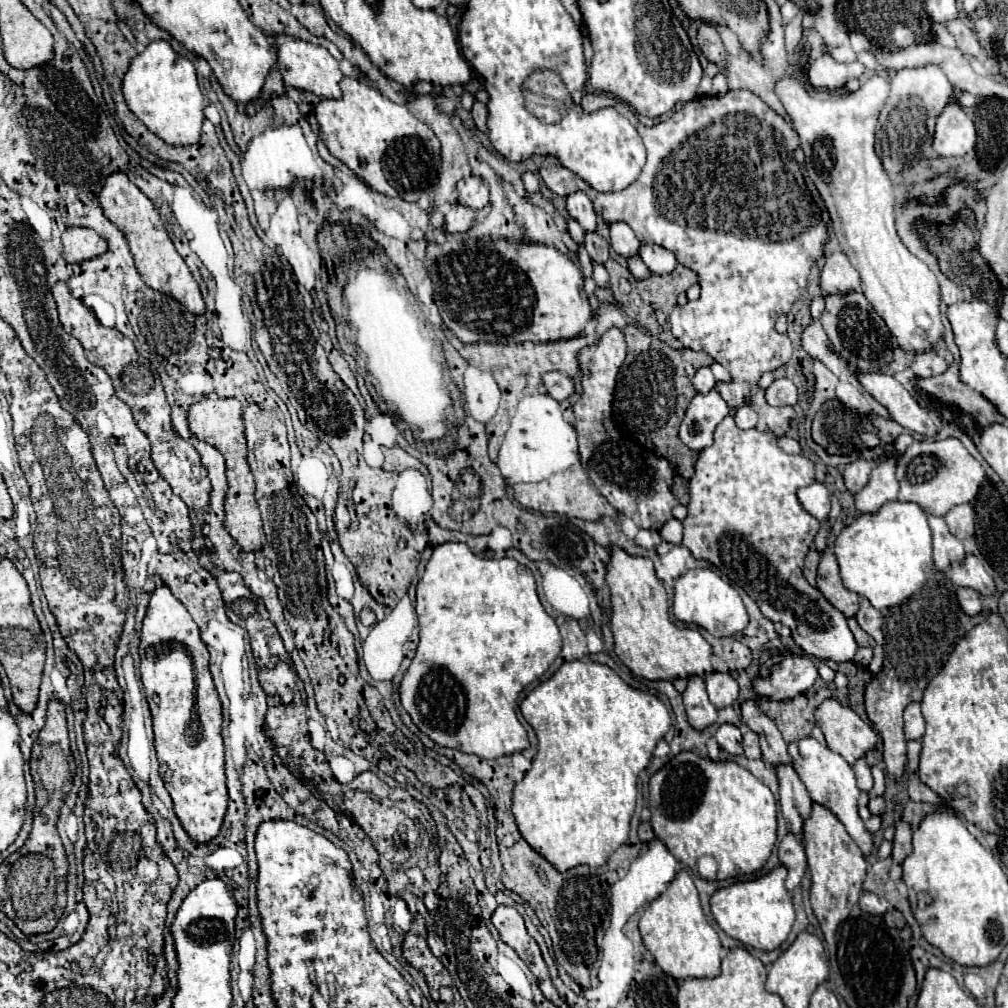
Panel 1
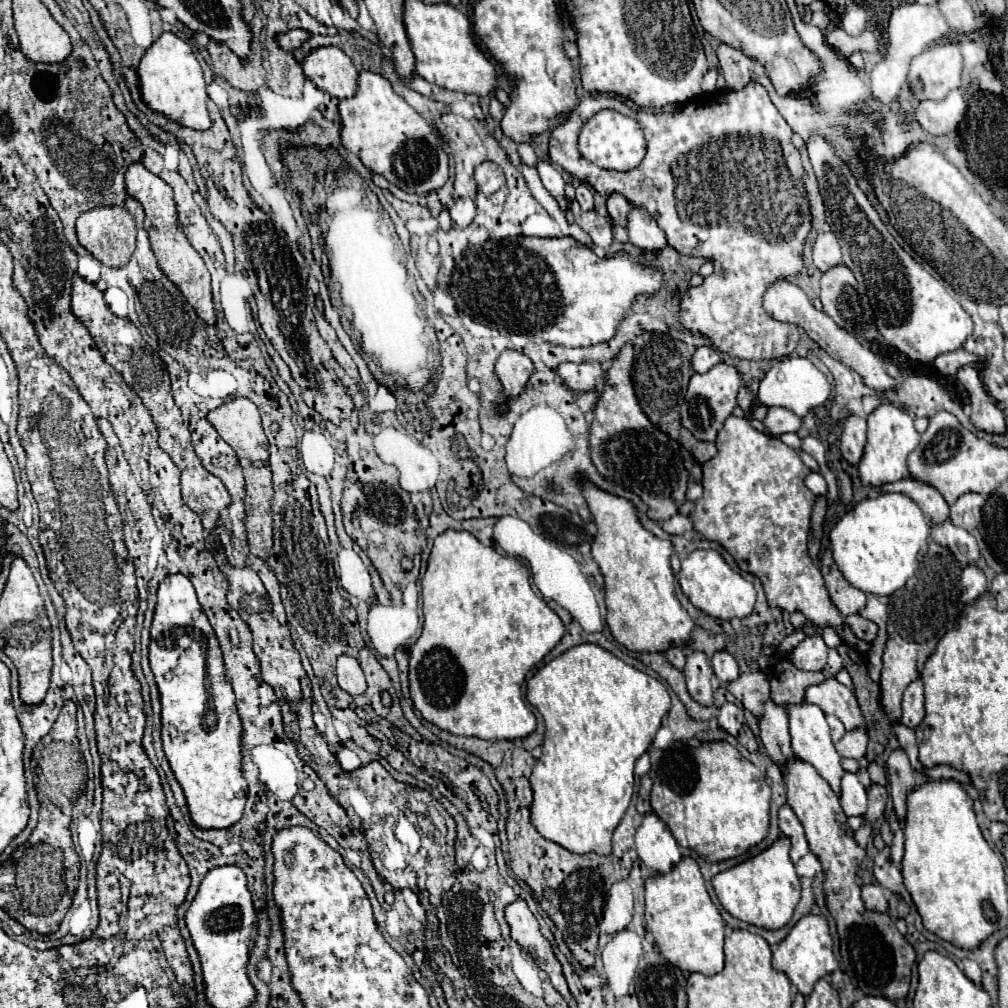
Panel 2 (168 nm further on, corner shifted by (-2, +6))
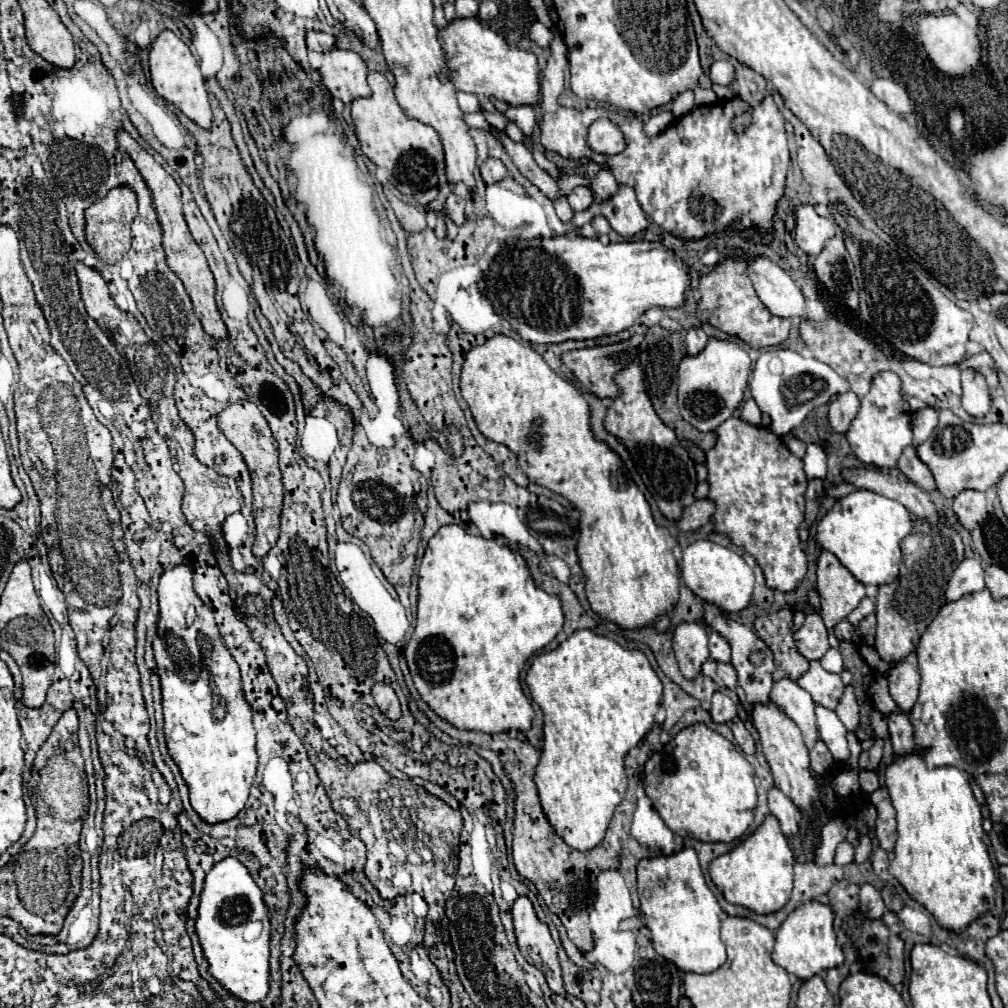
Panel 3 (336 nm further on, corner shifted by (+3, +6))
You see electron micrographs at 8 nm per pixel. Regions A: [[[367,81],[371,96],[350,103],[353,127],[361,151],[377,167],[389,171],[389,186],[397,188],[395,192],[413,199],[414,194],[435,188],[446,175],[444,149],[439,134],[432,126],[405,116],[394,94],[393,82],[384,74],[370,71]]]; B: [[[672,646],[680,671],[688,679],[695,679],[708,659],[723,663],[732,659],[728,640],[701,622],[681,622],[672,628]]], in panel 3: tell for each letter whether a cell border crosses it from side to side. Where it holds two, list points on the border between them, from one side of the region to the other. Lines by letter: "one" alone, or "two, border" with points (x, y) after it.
A: one
B: two, border (710, 630), (707, 636), (710, 658)

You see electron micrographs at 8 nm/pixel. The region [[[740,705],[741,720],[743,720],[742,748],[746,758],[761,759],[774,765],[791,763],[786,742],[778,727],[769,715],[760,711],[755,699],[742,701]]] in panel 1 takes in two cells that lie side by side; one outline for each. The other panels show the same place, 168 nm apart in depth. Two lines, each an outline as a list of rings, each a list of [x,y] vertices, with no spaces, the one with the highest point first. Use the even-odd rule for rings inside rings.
[[[755,699],[742,701],[742,704],[739,705],[743,726],[758,735],[764,760],[774,766],[777,763],[791,763],[788,746],[778,731],[774,720],[760,711],[759,704],[756,703]]]
[[[742,728],[742,733],[743,755],[746,756],[746,758],[761,759],[762,751],[759,746],[758,735],[747,728]]]

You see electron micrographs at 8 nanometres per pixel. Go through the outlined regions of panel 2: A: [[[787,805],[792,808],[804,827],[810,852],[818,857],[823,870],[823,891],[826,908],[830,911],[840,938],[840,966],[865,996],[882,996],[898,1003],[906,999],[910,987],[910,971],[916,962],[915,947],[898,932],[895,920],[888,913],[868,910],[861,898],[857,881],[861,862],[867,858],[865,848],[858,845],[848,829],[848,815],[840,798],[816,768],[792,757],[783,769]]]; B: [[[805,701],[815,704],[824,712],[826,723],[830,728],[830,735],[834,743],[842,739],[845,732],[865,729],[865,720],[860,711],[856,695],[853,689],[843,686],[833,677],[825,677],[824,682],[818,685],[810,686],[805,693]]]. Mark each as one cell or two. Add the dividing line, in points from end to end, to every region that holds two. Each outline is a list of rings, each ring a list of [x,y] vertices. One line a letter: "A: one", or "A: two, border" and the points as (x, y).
A: one
B: two, border (825, 715), (834, 715), (846, 731)

